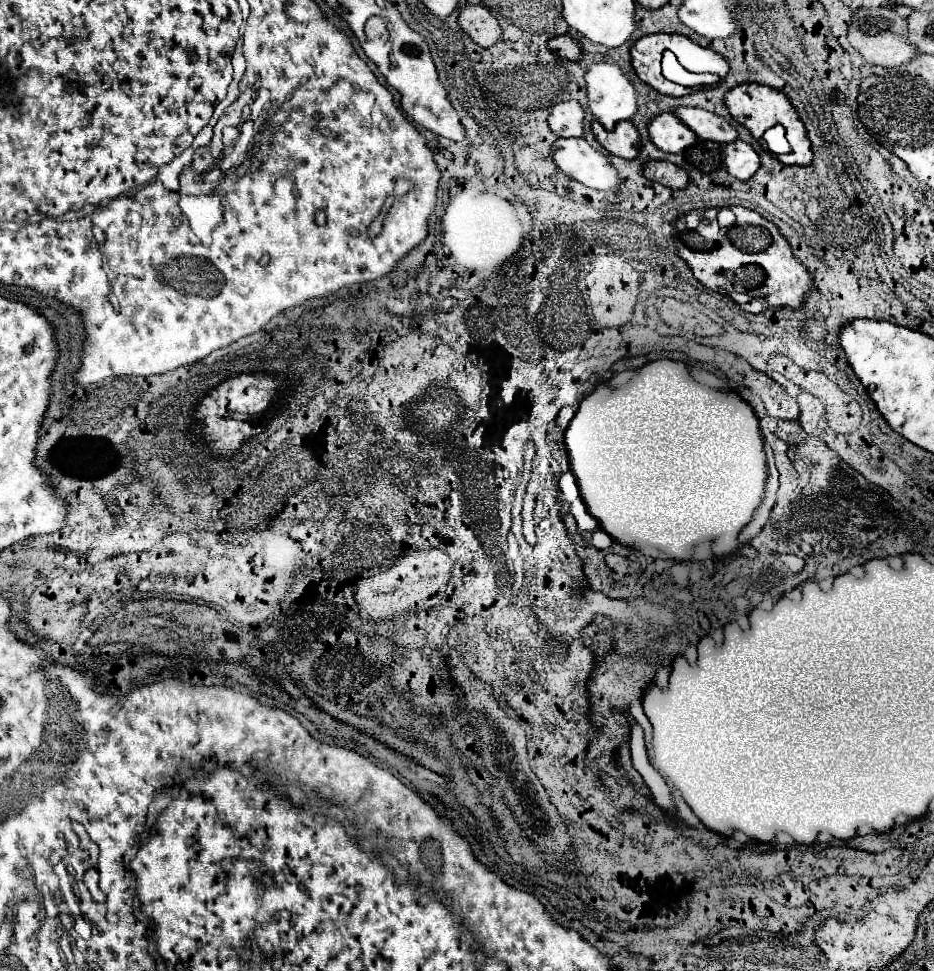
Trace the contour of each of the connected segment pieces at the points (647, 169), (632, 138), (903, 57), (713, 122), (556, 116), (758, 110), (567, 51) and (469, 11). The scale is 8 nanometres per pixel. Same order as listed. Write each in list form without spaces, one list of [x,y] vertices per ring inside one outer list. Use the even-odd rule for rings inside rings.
[[[647,161],[643,165],[643,175],[669,189],[683,189],[689,183],[687,173],[669,161]]]
[[[597,121],[591,123],[595,139],[601,143],[603,149],[607,149],[611,155],[621,157],[621,159],[633,159],[637,155],[637,143],[639,143],[639,133],[629,121],[621,121],[615,125],[613,131],[605,131],[603,125]]]
[[[875,7],[875,9],[859,9],[853,13],[853,19],[847,27],[847,39],[851,47],[855,47],[865,61],[881,67],[897,67],[903,61],[911,61],[917,55],[907,41],[903,41],[903,25],[905,21],[891,7]]]
[[[677,107],[673,113],[703,141],[715,141],[725,145],[737,139],[737,131],[725,119],[713,115],[711,111],[695,107]]]
[[[567,101],[567,103],[557,103],[549,109],[547,123],[557,137],[581,137],[583,117],[585,109],[577,101]]]
[[[743,83],[743,85],[737,85],[729,91],[725,91],[725,107],[729,109],[731,117],[741,123],[743,127],[747,127],[753,135],[755,141],[761,141],[761,145],[765,147],[765,141],[763,141],[763,133],[767,131],[767,123],[781,123],[785,129],[787,129],[787,139],[791,143],[791,153],[789,155],[777,155],[777,159],[785,165],[809,165],[811,159],[813,159],[813,153],[811,153],[811,147],[809,147],[809,139],[807,139],[807,131],[795,111],[795,107],[791,105],[791,101],[777,89],[771,89],[771,87],[763,87],[759,83]]]
[[[557,35],[557,37],[551,37],[547,45],[549,45],[549,49],[551,49],[553,53],[557,53],[561,59],[577,61],[579,55],[581,55],[579,43],[573,41],[569,35]]]
[[[465,5],[457,15],[457,25],[465,35],[481,47],[491,47],[501,37],[497,19],[481,5]]]

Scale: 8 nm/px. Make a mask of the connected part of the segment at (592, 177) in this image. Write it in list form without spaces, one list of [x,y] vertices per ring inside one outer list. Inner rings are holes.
[[[583,137],[581,139],[557,139],[553,143],[551,159],[555,167],[567,177],[593,187],[593,189],[617,189],[619,175],[605,155],[597,153]]]

